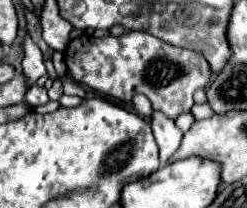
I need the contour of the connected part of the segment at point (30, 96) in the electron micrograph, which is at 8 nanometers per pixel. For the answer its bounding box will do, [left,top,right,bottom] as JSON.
[24,85,48,107]

